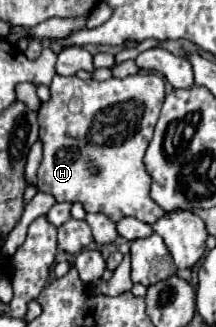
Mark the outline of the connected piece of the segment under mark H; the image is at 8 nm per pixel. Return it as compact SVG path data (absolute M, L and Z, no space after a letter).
M137 72L133 76L127 76L127 78L109 78L109 80L81 80L77 76L55 76L53 82L51 82L51 98L47 102L41 104L39 108L39 140L43 142L43 162L37 170L37 188L41 192L49 192L55 196L57 202L79 202L83 204L83 208L87 212L101 212L105 216L109 216L113 222L125 218L125 216L133 216L133 218L139 218L147 224L153 224L155 220L159 220L165 212L149 198L149 188L151 188L151 176L147 174L145 166L143 166L143 156L145 156L145 150L153 138L153 128L155 128L155 122L159 118L159 112L161 112L161 104L163 104L163 98L165 98L165 82L161 76L157 74L151 74L151 72Z

